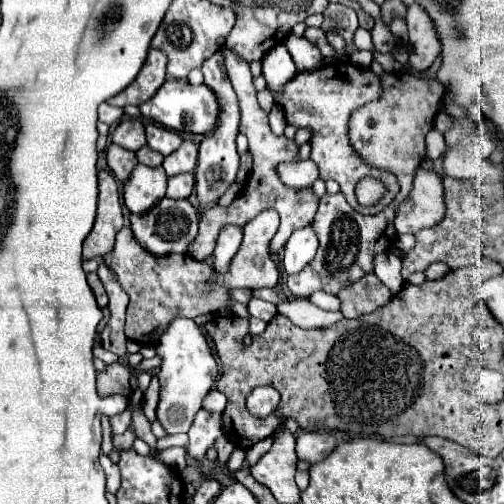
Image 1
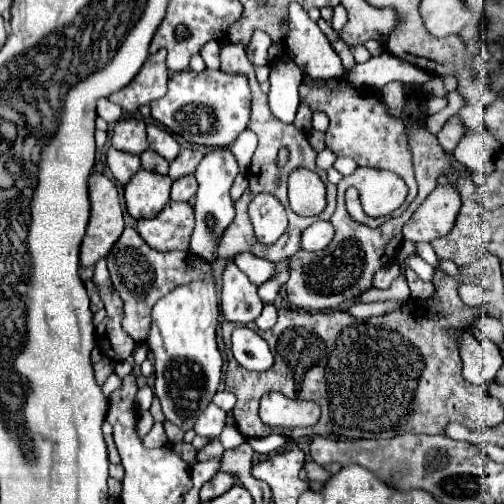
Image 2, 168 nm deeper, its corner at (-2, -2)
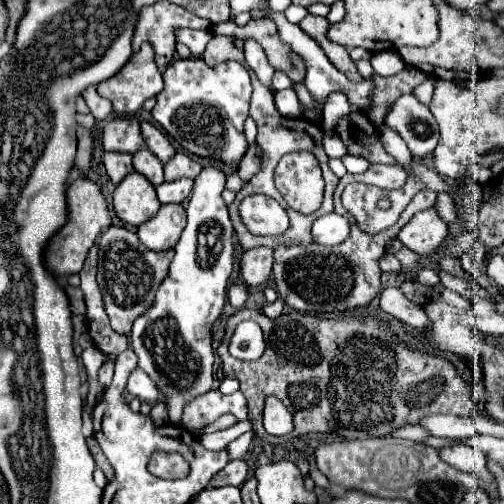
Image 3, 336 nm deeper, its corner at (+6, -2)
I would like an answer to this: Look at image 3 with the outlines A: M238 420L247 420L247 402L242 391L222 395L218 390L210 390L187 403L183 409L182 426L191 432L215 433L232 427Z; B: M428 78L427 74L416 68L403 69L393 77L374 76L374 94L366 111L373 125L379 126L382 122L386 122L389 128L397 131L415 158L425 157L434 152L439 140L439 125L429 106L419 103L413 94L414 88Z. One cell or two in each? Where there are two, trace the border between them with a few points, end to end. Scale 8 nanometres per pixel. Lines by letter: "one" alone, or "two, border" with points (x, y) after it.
A: two, border (238, 419), (230, 412), (225, 412), (201, 431)
B: two, border (412, 94), (406, 93), (400, 96), (384, 115), (385, 121)

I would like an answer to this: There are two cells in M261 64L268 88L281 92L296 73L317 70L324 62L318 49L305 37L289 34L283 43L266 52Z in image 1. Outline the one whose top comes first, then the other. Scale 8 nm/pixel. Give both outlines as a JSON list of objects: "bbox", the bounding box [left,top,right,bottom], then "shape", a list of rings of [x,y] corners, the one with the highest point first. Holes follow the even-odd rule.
[{"bbox":[283,34,323,72],"shape":[[[289,34],[283,44],[288,48],[299,72],[317,70],[323,66],[323,56],[305,37]]]},{"bbox":[261,43,299,92],"shape":[[[283,43],[275,45],[266,52],[266,56],[261,59],[261,64],[262,76],[264,76],[268,88],[275,92],[281,92],[284,84],[299,72],[288,48]]]}]

